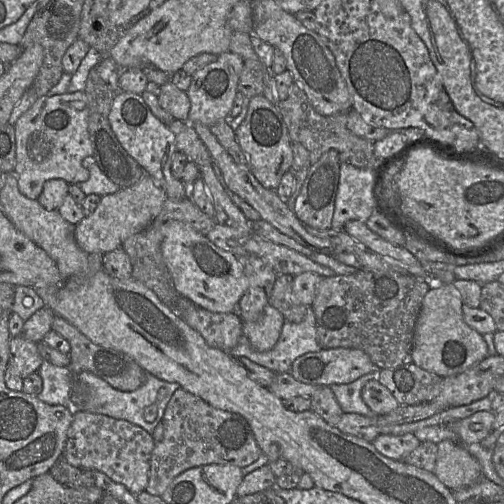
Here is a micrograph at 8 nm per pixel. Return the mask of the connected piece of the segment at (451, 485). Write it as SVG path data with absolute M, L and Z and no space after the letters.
M458 441L437 444L434 473L451 491L472 485L482 478L478 461Z

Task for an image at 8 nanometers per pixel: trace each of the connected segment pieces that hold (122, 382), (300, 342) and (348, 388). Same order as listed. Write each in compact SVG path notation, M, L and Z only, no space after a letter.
M55 315L52 330L56 331L70 344L69 367L74 374L90 372L106 381L113 388L121 391L134 391L146 380L146 372L126 354L93 343L74 325L59 315Z
M312 306L307 307L305 318L300 323L284 320L280 337L276 345L264 352L256 351L245 336L228 352L233 358L246 357L276 374L288 373L293 362L306 353L319 352L316 336L316 318Z
M377 367L375 371L365 374L348 384L330 385L343 413L357 413L367 417L376 415L363 401L361 389L368 383L368 381L372 379L377 380L377 375L381 370L382 369Z

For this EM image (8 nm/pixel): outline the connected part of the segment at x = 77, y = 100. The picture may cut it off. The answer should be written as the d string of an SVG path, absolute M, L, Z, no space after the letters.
M84 91L62 95L46 95L37 99L32 107L14 124L16 166L20 192L29 199L40 197L44 184L62 179L77 185L90 177L88 164L93 148L88 130L89 102Z

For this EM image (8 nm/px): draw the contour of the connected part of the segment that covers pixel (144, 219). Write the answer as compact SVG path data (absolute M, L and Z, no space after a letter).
M146 174L133 186L102 196L95 211L75 225L76 242L88 254L104 254L120 248L127 238L146 230L152 224L166 199L165 191Z

